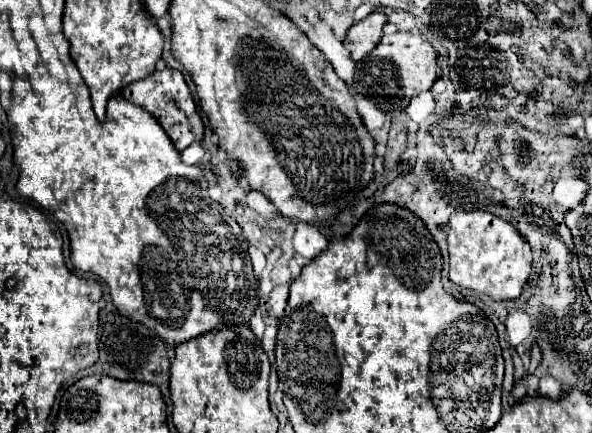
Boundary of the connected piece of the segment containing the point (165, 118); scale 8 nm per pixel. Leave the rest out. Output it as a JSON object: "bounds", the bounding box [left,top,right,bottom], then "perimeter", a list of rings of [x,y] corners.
{"bounds":[121,67,205,151],"perimeter":[[[165,67],[163,71],[155,71],[151,73],[147,79],[143,81],[137,81],[137,83],[131,83],[127,85],[121,95],[131,101],[131,103],[137,103],[137,105],[143,105],[161,125],[163,129],[167,131],[169,139],[173,141],[173,145],[183,151],[185,147],[189,147],[191,143],[195,141],[201,141],[203,139],[203,131],[205,131],[205,125],[201,121],[201,115],[195,107],[195,101],[193,101],[193,95],[185,83],[185,77],[181,71],[177,69],[171,69],[171,67]]]}

